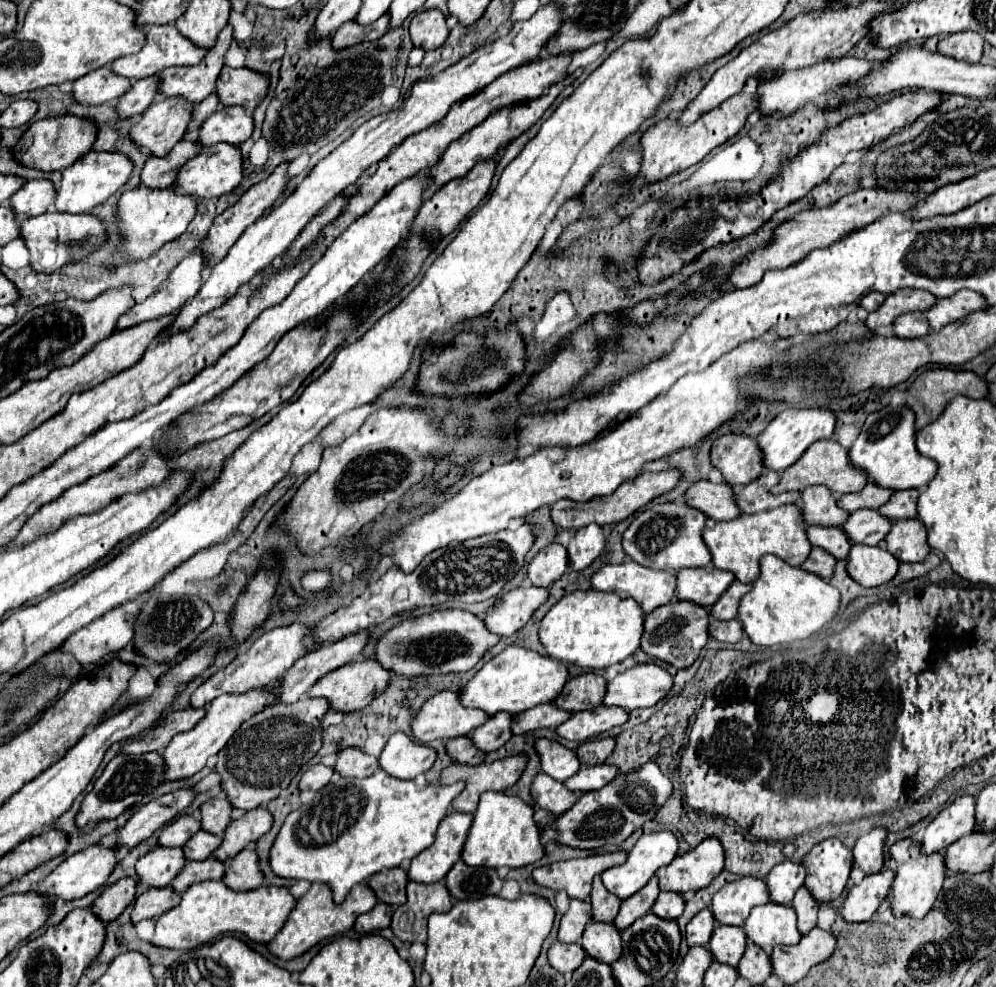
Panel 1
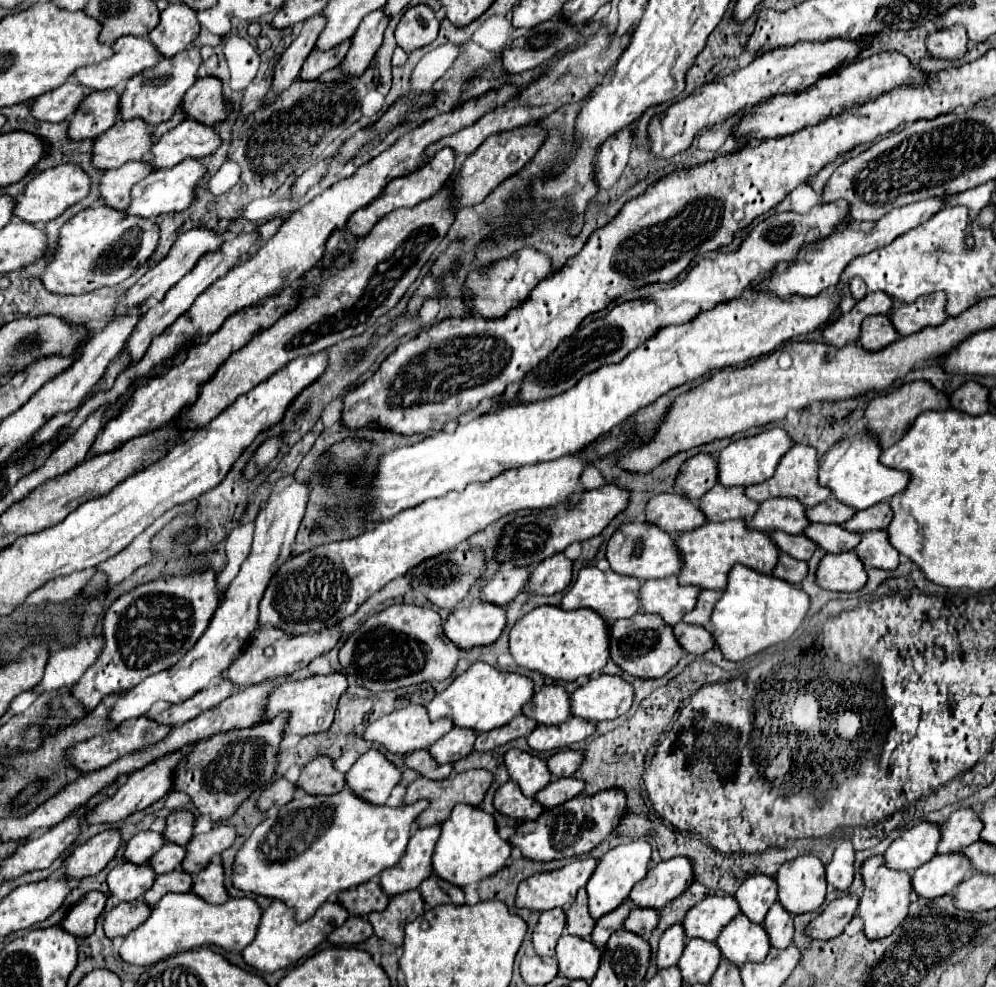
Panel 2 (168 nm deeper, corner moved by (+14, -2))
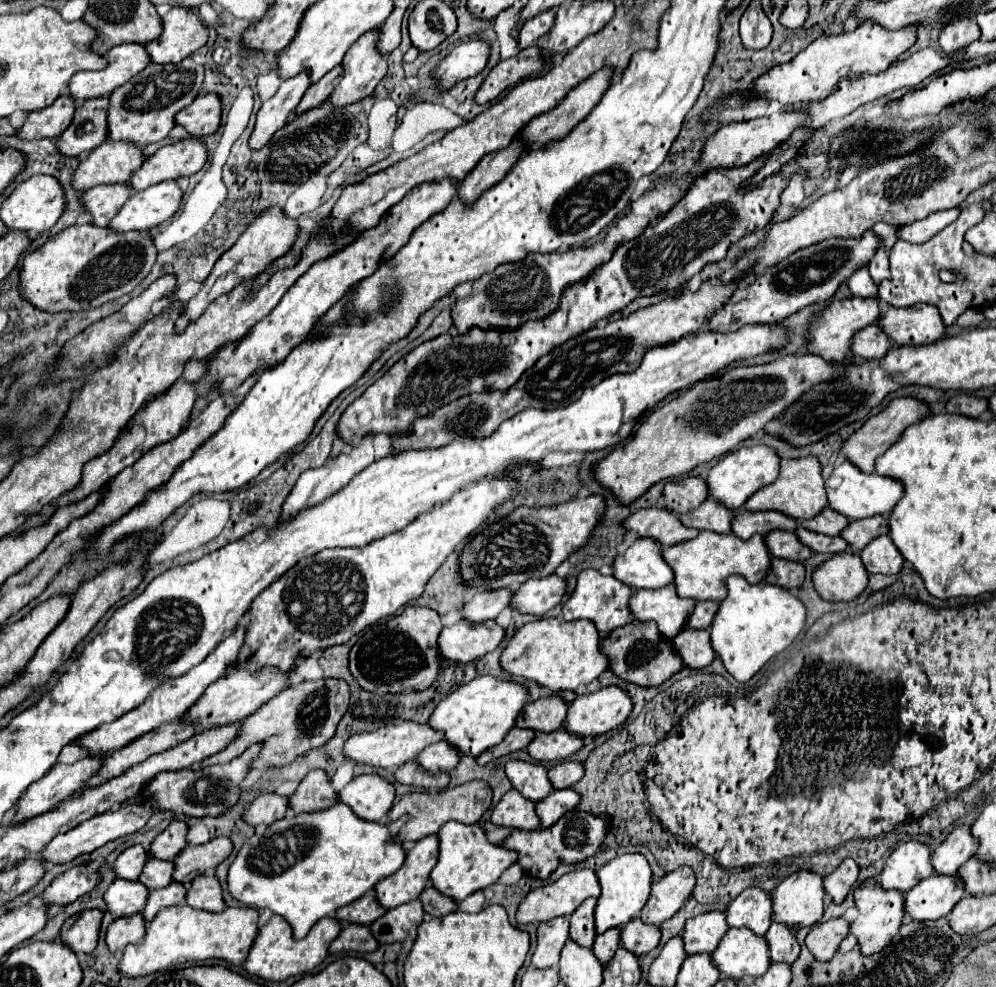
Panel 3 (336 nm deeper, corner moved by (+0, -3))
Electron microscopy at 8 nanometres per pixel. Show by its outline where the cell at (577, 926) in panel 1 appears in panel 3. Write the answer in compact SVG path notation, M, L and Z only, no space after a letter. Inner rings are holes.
M560 915L552 921L544 921L538 927L538 943L532 955L532 963L536 967L556 967L560 961L560 951L564 943L570 939L570 919Z

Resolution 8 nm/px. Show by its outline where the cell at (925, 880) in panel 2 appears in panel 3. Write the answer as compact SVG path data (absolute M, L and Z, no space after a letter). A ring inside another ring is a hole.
M934 873L906 893L906 911L912 919L934 921L948 915L964 893L960 875Z

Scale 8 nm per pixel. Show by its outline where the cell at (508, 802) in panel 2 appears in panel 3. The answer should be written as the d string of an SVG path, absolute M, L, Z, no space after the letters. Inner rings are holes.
M510 789L492 811L492 823L514 829L538 829L540 817L536 815L536 803L522 797L516 789Z

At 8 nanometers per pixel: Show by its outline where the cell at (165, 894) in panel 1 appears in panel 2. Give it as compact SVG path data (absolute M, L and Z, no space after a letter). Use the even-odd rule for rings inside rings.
M138 900L138 902L120 902L112 912L104 918L104 932L108 938L126 936L132 932L138 924L142 924L150 916L150 908Z

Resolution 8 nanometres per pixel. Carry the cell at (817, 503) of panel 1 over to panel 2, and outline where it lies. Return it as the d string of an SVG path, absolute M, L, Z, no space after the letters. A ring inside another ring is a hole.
M770 498L760 504L758 512L746 520L748 528L754 530L782 530L788 534L802 534L808 526L806 508L796 498Z

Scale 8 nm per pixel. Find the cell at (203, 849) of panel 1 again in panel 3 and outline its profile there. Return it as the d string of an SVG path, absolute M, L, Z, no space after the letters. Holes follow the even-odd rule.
M150 859L144 865L142 875L138 877L144 885L150 889L160 889L172 883L172 873L174 873L174 863L172 861L162 861L162 859Z

